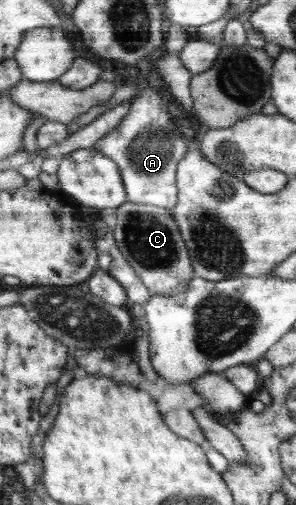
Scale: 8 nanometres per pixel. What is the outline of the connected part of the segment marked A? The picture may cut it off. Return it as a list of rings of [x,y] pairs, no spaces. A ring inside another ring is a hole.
[[[143,89],[131,101],[127,115],[117,124],[117,129],[103,136],[92,148],[109,156],[117,164],[126,201],[172,209],[177,204],[178,196],[175,170],[179,160],[186,155],[193,143],[177,128],[165,99],[160,89]]]

